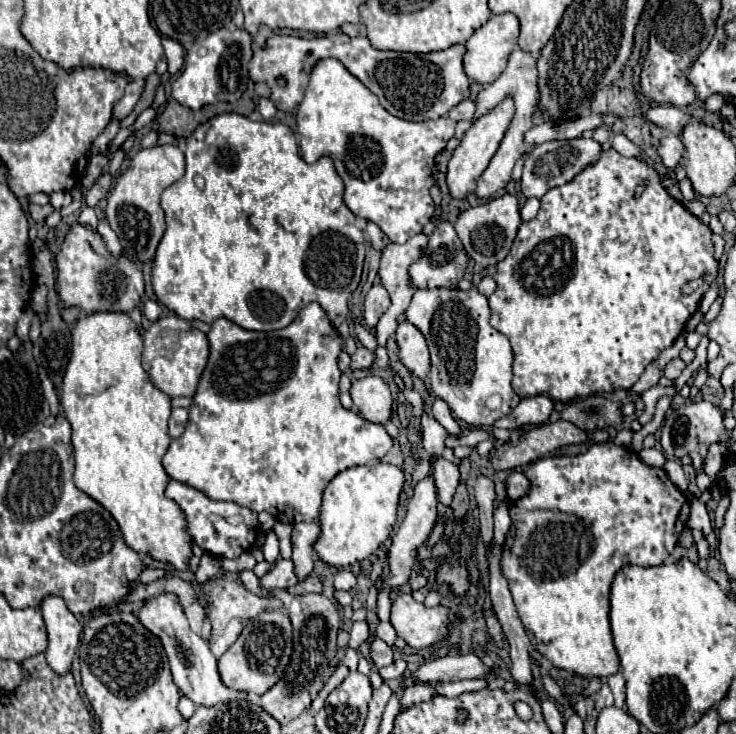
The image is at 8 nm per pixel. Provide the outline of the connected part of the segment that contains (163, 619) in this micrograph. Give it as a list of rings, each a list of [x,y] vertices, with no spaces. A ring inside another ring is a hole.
[[[161,594],[157,598],[147,600],[139,612],[139,620],[147,630],[151,630],[155,636],[159,636],[159,640],[163,642],[163,648],[167,652],[169,664],[171,664],[173,682],[177,684],[181,694],[191,698],[197,706],[215,706],[219,702],[231,700],[233,696],[243,696],[241,692],[231,690],[221,682],[219,672],[217,672],[217,658],[211,654],[209,644],[191,632],[177,596]]]

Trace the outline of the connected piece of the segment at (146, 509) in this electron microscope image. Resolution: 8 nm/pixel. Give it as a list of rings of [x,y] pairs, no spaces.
[[[93,312],[93,314],[87,314],[87,316],[79,318],[73,324],[71,340],[73,340],[71,342],[71,358],[69,358],[69,364],[67,364],[67,370],[65,370],[65,376],[63,376],[63,386],[61,386],[61,404],[63,404],[65,418],[69,420],[69,424],[73,428],[71,444],[73,444],[73,454],[75,454],[75,476],[73,476],[75,486],[79,490],[83,490],[85,494],[89,494],[93,500],[101,502],[113,514],[113,518],[117,520],[117,524],[119,524],[119,528],[125,536],[127,546],[131,546],[137,552],[149,552],[155,560],[169,562],[181,572],[189,570],[189,560],[191,554],[193,554],[191,552],[191,538],[189,538],[189,534],[185,534],[185,516],[181,514],[181,508],[173,500],[165,498],[165,486],[169,482],[169,476],[161,466],[161,460],[163,460],[163,456],[165,456],[165,452],[171,444],[171,438],[167,434],[167,420],[169,420],[169,414],[171,414],[171,398],[165,392],[161,392],[159,388],[155,388],[155,384],[151,382],[151,376],[141,366],[141,352],[143,352],[141,330],[135,326],[131,316],[125,314],[125,312]]]

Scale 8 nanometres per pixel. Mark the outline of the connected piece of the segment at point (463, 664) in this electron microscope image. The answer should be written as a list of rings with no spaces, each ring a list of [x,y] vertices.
[[[473,652],[461,656],[445,656],[425,662],[415,674],[405,678],[405,686],[413,682],[413,678],[421,678],[421,682],[437,684],[437,682],[455,682],[455,680],[471,680],[471,678],[485,678],[493,668],[485,666]]]

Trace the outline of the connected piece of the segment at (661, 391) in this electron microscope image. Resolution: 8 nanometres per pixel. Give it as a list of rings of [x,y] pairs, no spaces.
[[[653,386],[653,388],[649,388],[647,392],[643,392],[643,394],[641,394],[641,400],[645,402],[645,410],[643,410],[643,414],[639,416],[639,422],[641,422],[641,424],[647,424],[647,422],[653,418],[653,414],[655,414],[655,404],[657,404],[657,400],[659,400],[661,396],[675,396],[677,393],[678,391],[675,386],[669,386],[669,388]]]

